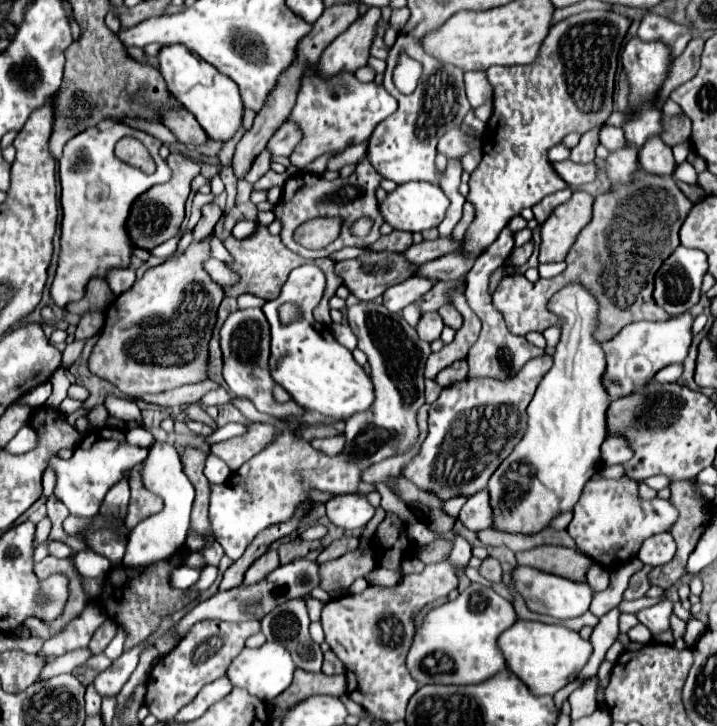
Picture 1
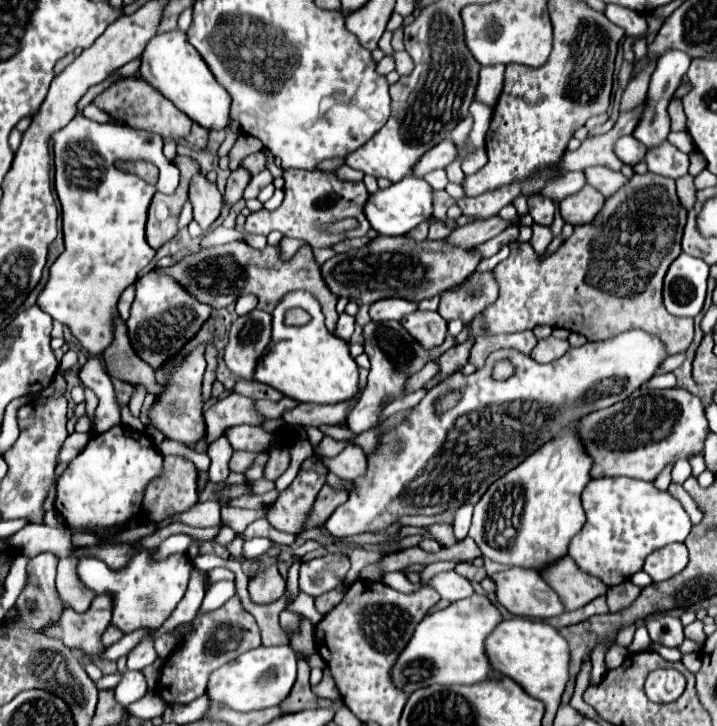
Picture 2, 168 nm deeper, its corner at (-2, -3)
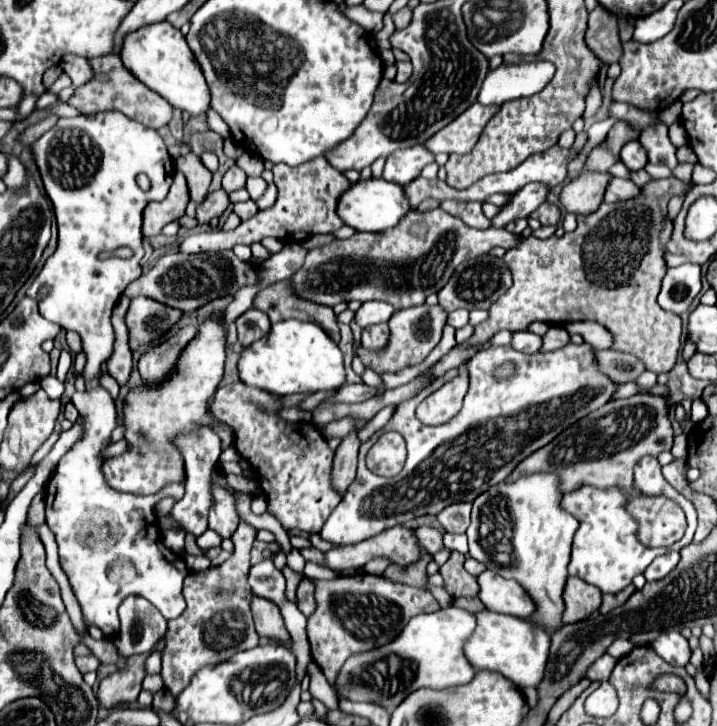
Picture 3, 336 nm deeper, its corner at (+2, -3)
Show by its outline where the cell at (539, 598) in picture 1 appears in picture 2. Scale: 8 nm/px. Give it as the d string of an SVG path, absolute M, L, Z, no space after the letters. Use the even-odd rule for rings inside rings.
M512 567L490 575L490 579L496 583L496 601L512 615L548 619L564 611L552 587L532 569Z

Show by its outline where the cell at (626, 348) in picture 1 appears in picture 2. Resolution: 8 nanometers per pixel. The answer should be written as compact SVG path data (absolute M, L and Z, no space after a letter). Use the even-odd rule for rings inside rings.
M626 331L616 339L588 341L586 345L576 349L570 347L560 359L546 365L532 361L520 351L498 349L488 355L482 369L471 375L462 375L460 371L456 371L442 379L422 397L416 407L410 409L408 417L400 425L382 433L380 445L366 457L366 473L354 479L350 499L330 515L324 527L330 531L330 535L342 539L366 531L382 531L394 525L404 515L438 515L442 511L456 511L464 503L474 505L492 485L492 475L494 481L504 477L508 471L520 465L520 461L552 441L570 423L580 421L592 411L606 409L618 401L624 401L658 371L664 359L666 353L662 341L644 331ZM504 357L508 357L518 367L518 371L508 381L498 383L492 379L492 367L498 359ZM450 389L462 389L462 401L456 405L456 409L448 411L448 415L438 417L432 411L432 403ZM396 439L404 439L404 451L400 451L400 455L392 459L392 443L396 443Z

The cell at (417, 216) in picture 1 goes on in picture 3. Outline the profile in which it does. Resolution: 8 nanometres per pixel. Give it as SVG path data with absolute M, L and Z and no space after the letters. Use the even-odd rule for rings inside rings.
M368 179L368 181L354 183L354 187L350 187L340 197L340 205L338 205L338 213L346 225L354 227L356 231L370 231L370 233L378 233L378 231L396 227L410 209L412 209L412 205L408 205L404 187L396 185L396 183L388 183L384 179Z

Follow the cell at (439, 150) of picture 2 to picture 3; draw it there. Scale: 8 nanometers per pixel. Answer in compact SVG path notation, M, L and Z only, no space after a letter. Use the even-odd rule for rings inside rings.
M424 145L400 149L400 151L394 151L386 159L386 167L384 167L382 177L386 181L406 185L412 179L416 179L420 175L420 171L430 163L434 163L434 153L430 153Z

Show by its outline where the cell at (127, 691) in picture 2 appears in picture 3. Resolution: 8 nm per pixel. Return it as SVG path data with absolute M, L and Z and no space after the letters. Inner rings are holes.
M146 675L144 681L142 681L142 689L144 691L150 691L150 693L156 693L160 691L164 685L162 685L162 677L160 675Z

